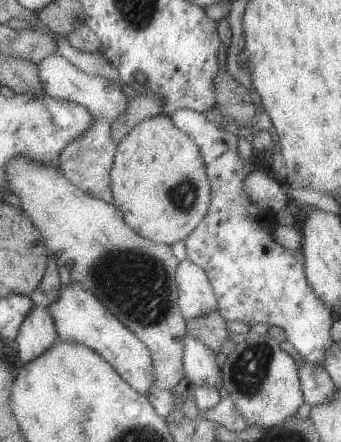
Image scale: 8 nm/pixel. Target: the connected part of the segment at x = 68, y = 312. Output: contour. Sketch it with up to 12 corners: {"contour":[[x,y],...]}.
{"contour":[[82,284],[48,306],[60,340],[98,352],[134,392],[150,348]]}

